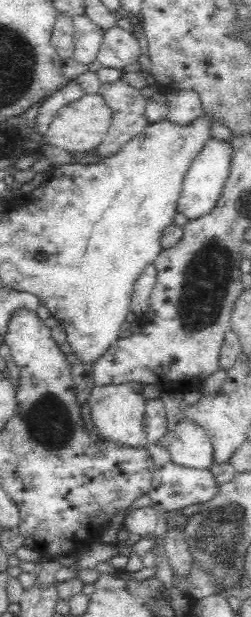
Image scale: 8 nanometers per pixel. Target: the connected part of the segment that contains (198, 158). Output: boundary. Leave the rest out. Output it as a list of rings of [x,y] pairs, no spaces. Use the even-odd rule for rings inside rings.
[[[208,138],[191,162],[190,168],[185,174],[180,200],[178,200],[177,212],[184,215],[189,220],[201,218],[204,214],[212,211],[230,176],[230,165],[232,164],[233,146],[231,141]]]

